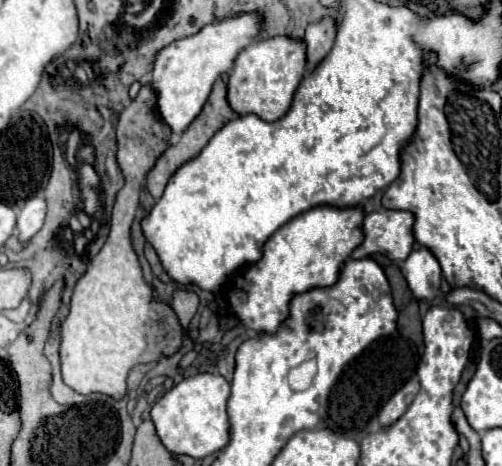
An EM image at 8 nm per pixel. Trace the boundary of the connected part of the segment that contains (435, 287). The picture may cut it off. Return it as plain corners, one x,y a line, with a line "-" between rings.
421,247
417,251
411,251
409,259
403,263
403,275
409,283
409,289
417,299
431,301
439,289
441,289
441,265
435,259
435,255

